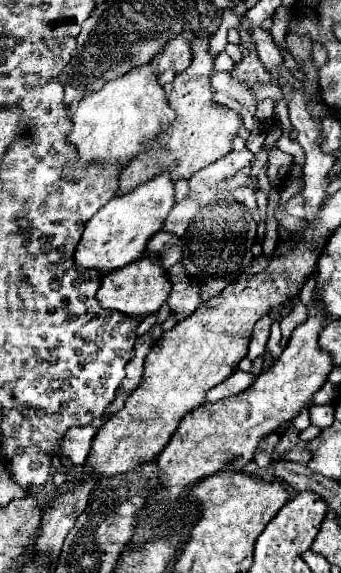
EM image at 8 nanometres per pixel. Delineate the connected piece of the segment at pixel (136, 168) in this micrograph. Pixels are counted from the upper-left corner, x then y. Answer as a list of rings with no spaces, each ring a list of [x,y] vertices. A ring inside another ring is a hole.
[[[201,31],[201,37],[195,37],[193,41],[193,63],[183,71],[183,75],[177,75],[173,81],[169,105],[175,109],[175,121],[167,131],[163,131],[163,135],[159,135],[159,147],[153,147],[147,151],[147,155],[139,155],[139,159],[133,159],[127,167],[123,167],[119,175],[119,195],[133,191],[139,183],[147,183],[165,171],[171,171],[171,181],[175,183],[189,179],[193,173],[215,163],[231,151],[231,139],[237,135],[241,119],[231,109],[217,109],[217,103],[211,95],[213,57],[207,53],[207,49],[209,35]]]

